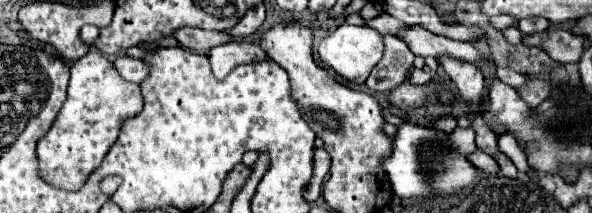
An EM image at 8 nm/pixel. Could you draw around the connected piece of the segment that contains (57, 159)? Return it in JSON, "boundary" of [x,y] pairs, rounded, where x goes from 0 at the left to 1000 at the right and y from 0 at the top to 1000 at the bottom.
{"boundary":[[[155,225],[145,263],[118,310],[115,460],[78,638],[64,657],[61,732],[74,845],[108,892],[132,892],[145,836],[172,770],[209,573],[236,535],[240,507],[243,469],[236,404],[209,376],[199,347],[193,291]]]}

